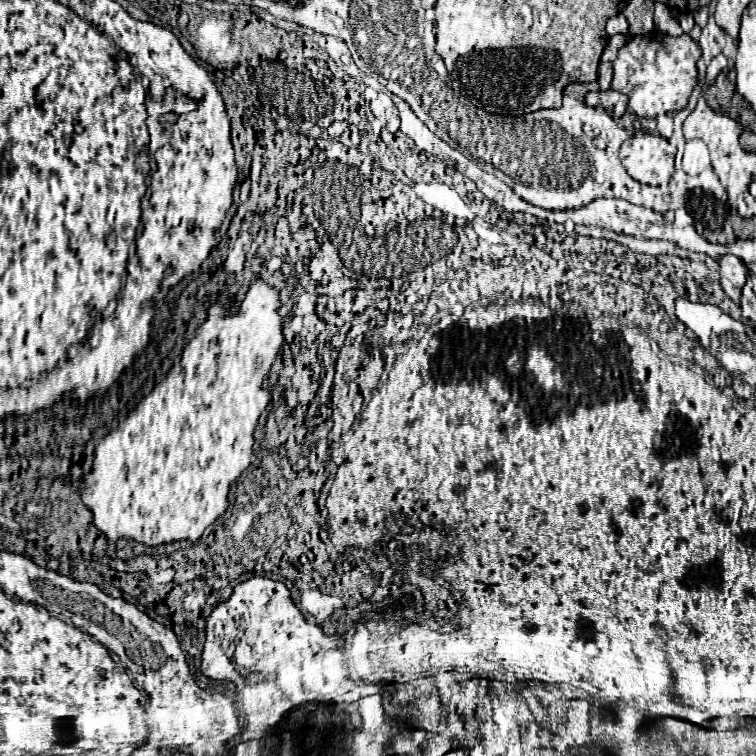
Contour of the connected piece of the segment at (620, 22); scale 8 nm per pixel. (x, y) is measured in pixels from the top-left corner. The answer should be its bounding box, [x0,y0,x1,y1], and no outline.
[607,15,629,35]

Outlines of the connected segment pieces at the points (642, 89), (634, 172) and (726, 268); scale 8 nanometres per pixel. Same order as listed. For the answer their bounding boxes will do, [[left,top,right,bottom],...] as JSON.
[[611,31,701,119],[621,133,677,185],[719,255,747,303]]

